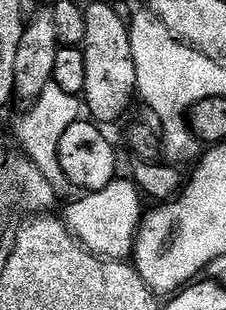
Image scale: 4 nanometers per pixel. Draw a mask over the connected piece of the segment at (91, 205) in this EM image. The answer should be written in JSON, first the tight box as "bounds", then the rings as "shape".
{"bounds":[64,177,144,261],"shape":[[[118,177],[100,191],[87,192],[79,197],[80,199],[70,204],[66,209],[66,213],[64,213],[65,223],[76,239],[88,251],[92,251],[98,256],[121,261],[129,260],[135,252],[136,235],[139,231],[140,220],[144,216],[144,208],[142,209],[143,198],[139,187],[129,178]]]}

